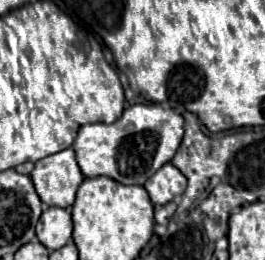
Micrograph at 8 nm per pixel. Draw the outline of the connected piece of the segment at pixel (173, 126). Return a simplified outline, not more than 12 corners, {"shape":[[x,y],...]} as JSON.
{"shape":[[126,107],[80,127],[72,149],[86,177],[144,185],[170,163],[182,115]]}

